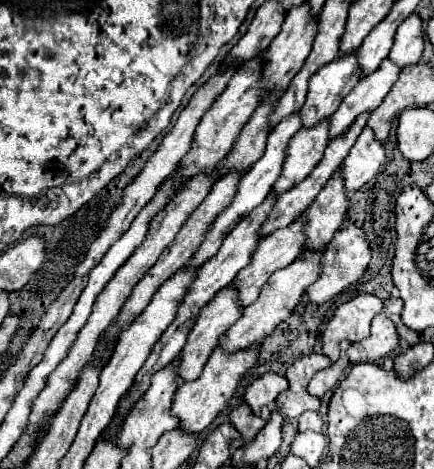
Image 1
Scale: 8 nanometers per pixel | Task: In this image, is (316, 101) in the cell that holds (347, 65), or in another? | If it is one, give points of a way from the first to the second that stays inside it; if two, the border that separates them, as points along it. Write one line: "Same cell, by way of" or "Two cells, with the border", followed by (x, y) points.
Same cell, by way of (325, 90)

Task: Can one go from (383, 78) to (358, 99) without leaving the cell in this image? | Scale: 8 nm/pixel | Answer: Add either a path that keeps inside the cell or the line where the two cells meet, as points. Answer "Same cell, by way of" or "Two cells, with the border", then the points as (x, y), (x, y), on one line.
Same cell, by way of (373, 93)

